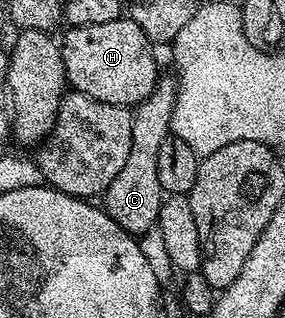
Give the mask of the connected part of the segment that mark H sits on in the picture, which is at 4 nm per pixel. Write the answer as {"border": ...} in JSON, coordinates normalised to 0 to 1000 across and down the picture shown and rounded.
{"border":[[[425,57],[386,69],[344,69],[316,82],[242,85],[239,104],[218,113],[218,160],[225,167],[225,233],[235,261],[263,286],[302,296],[344,321],[386,321],[474,333],[498,324],[540,283],[554,248],[547,226],[547,176],[533,167],[540,138],[519,126],[498,88],[460,57]]]}

